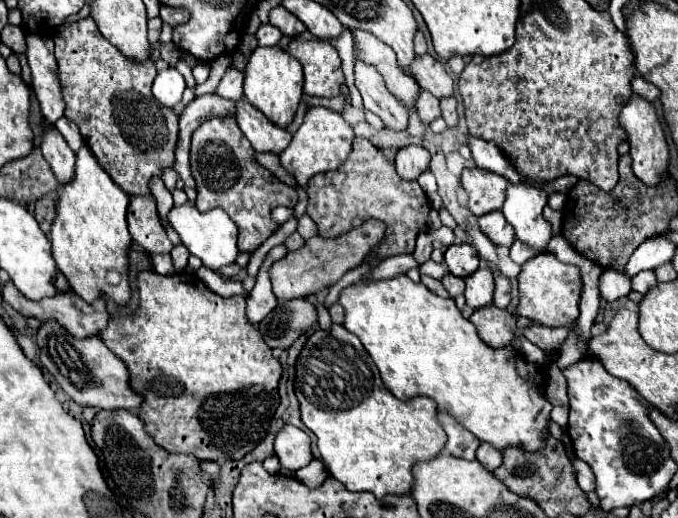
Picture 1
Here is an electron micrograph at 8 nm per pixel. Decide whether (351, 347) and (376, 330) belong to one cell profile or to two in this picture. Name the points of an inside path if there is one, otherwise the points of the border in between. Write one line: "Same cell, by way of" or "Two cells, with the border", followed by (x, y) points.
Two cells, with the border (344, 324), (345, 329), (357, 335), (359, 341), (361, 341), (367, 353), (375, 362), (383, 383), (388, 389)

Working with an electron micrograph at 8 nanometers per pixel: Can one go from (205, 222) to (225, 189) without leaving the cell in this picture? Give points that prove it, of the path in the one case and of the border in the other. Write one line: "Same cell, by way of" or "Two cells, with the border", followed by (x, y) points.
Two cells, with the border (195, 204), (200, 212), (221, 208), (231, 217), (238, 227), (238, 248), (240, 252)

